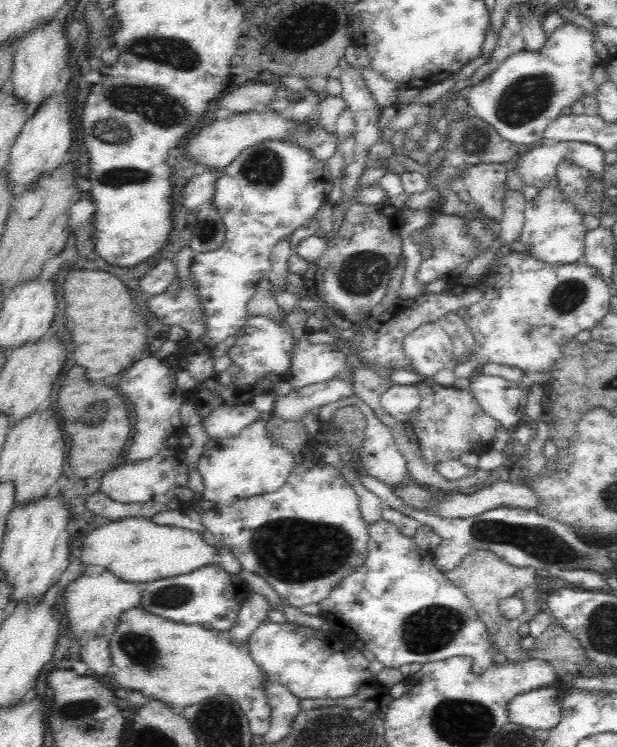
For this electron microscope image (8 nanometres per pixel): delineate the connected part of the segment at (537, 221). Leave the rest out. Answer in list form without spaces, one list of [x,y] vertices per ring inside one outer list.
[[[556,188],[540,190],[536,200],[527,203],[524,209],[525,224],[523,234],[511,248],[514,252],[527,253],[529,256],[551,266],[572,265],[582,261],[585,253],[587,228],[584,217],[562,196]]]

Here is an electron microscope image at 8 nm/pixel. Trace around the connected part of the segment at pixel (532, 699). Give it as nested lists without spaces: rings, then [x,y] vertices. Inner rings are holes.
[[[552,687],[518,694],[507,704],[510,723],[531,730],[551,730],[560,722],[563,697]]]

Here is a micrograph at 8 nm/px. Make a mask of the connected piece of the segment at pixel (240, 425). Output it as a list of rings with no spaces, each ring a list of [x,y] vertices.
[[[251,404],[238,407],[222,406],[205,414],[202,424],[207,440],[219,443],[236,438],[246,426],[260,418],[259,412]]]

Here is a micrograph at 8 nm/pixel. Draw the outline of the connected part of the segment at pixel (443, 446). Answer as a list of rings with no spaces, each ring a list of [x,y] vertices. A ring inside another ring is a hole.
[[[424,380],[418,384],[418,389],[421,401],[418,408],[410,414],[408,423],[412,425],[427,463],[434,466],[437,462],[459,460],[463,454],[470,452],[480,455],[492,448],[492,438],[501,424],[482,410],[467,389],[444,388],[432,380]]]

